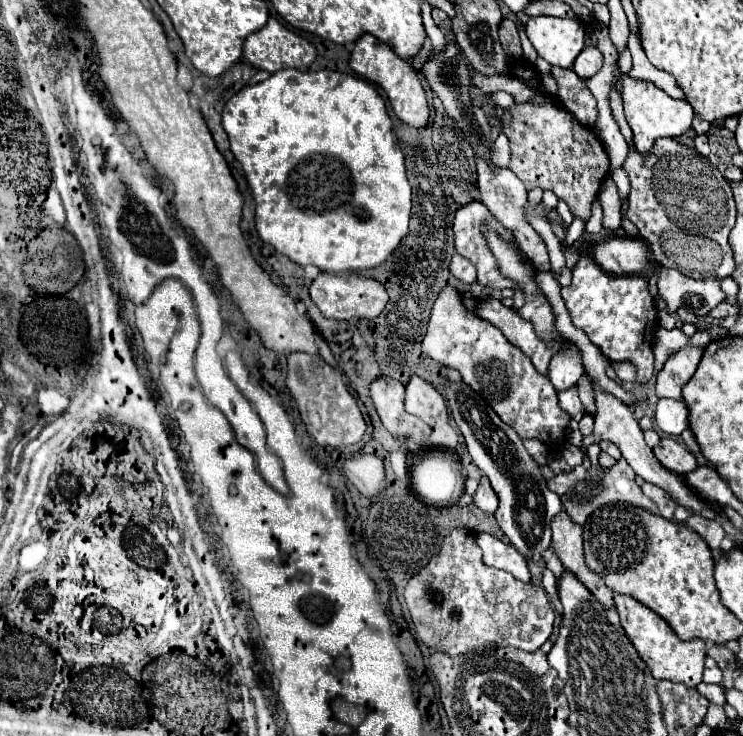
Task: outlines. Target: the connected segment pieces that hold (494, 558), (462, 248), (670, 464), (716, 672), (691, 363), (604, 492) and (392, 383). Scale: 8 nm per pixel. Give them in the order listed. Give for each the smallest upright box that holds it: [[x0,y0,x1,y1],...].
[[476,533,530,583],[454,201,516,289],[654,437,698,477],[704,657,722,683],[656,345,704,401],[548,459,656,525],[370,377,432,453]]

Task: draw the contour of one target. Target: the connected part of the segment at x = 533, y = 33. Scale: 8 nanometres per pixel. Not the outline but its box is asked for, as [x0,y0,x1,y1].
[524,17,586,67]

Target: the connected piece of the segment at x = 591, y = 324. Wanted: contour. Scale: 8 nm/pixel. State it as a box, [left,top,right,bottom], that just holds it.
[560,253,656,383]

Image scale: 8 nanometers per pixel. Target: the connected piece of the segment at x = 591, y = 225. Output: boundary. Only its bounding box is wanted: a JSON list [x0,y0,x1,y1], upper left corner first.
[586,201,602,233]

